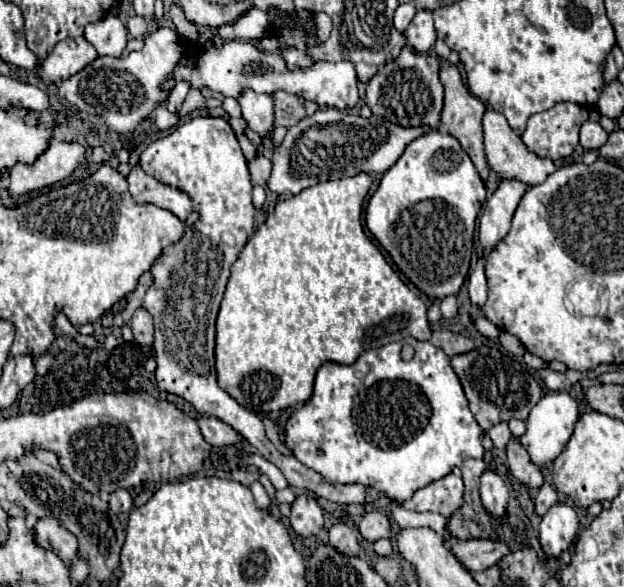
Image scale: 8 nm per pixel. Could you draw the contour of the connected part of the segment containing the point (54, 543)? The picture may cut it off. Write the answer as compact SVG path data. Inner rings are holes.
M52 518L38 520L36 530L34 530L34 542L40 548L46 548L46 550L50 548L52 552L56 552L66 566L70 566L72 558L76 556L78 540L68 530L60 528L58 522Z

